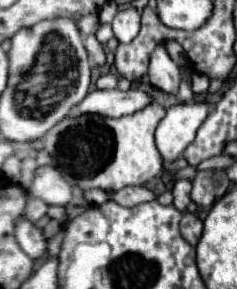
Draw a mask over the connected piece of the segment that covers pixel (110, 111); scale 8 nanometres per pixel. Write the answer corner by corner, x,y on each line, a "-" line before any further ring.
130,88
128,92
122,90
94,90
90,92
80,106
74,108
78,114
100,114
108,118
120,118
134,114
142,108
146,108
152,102
152,98
142,92
140,88

